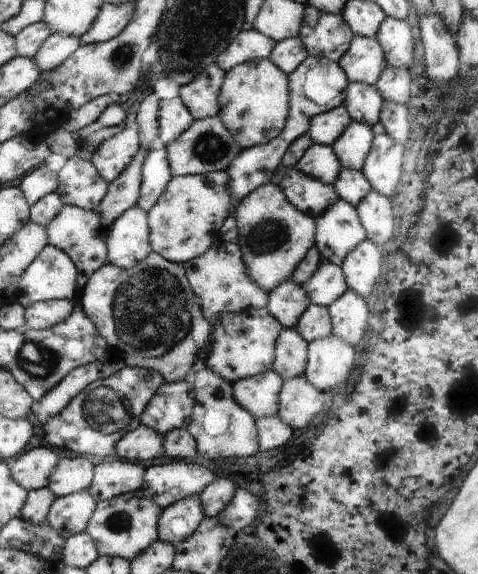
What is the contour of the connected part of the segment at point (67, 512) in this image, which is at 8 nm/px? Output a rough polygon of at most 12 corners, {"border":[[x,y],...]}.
{"border":[[90,490],[59,497],[50,524],[65,539],[88,531]]}

